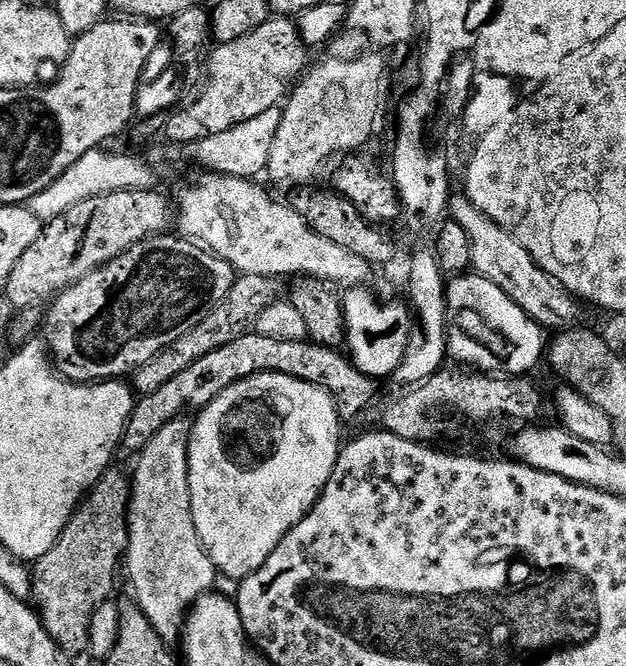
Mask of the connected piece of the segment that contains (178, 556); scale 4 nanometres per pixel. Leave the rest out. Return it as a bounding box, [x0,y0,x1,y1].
[124,414,218,650]

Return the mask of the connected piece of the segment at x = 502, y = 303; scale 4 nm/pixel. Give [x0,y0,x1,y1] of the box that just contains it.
[447,274,546,376]

